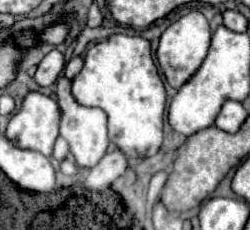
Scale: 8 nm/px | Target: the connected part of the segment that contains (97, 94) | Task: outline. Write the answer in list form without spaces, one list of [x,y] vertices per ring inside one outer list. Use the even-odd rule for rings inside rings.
[[[111,35],[109,39],[89,47],[81,73],[73,79],[73,97],[85,107],[99,107],[107,113],[109,119],[109,139],[125,149],[129,159],[133,157],[151,157],[159,151],[163,141],[163,111],[167,101],[165,85],[157,73],[157,67],[151,57],[151,43],[139,35]]]

